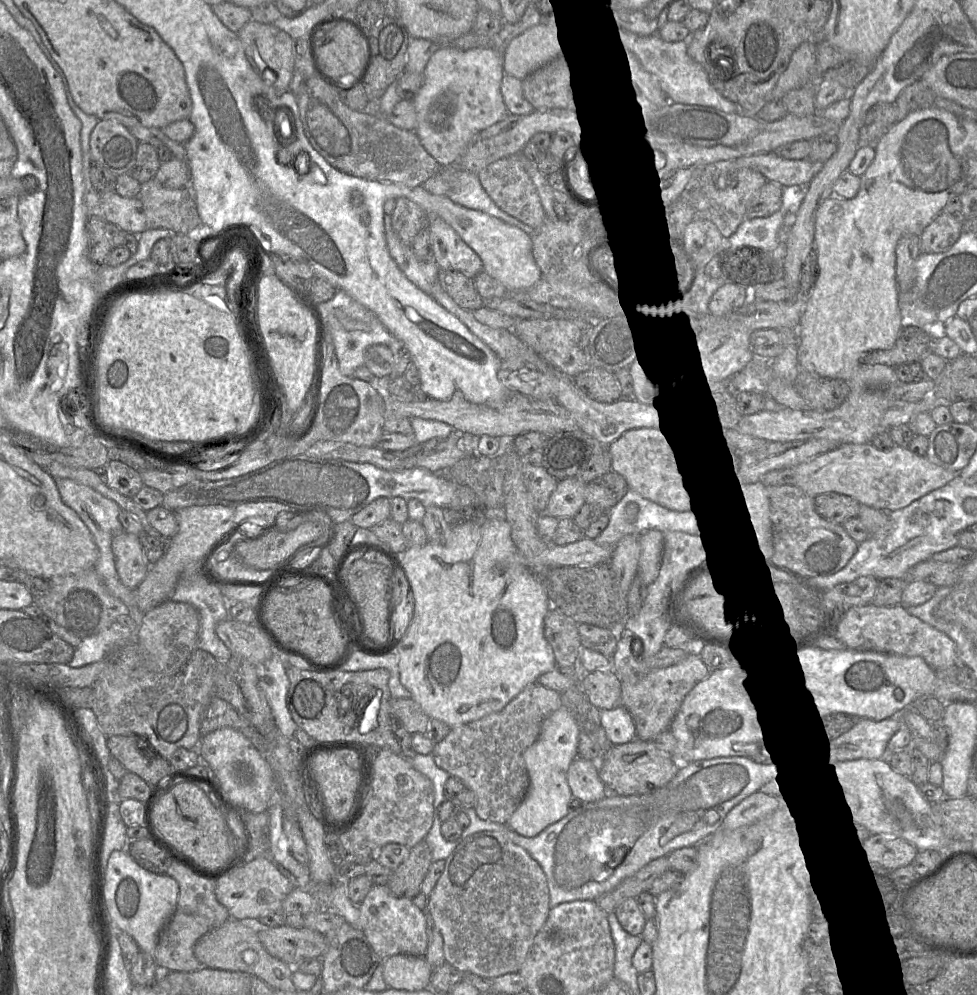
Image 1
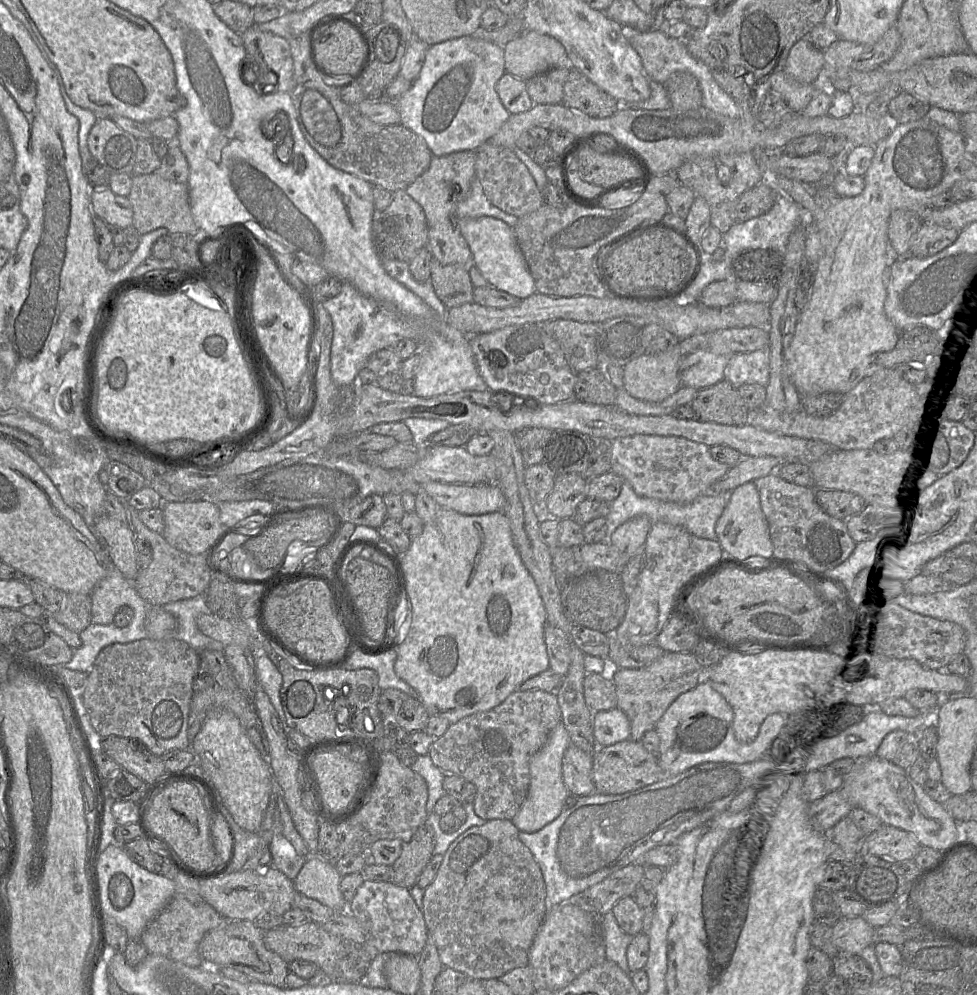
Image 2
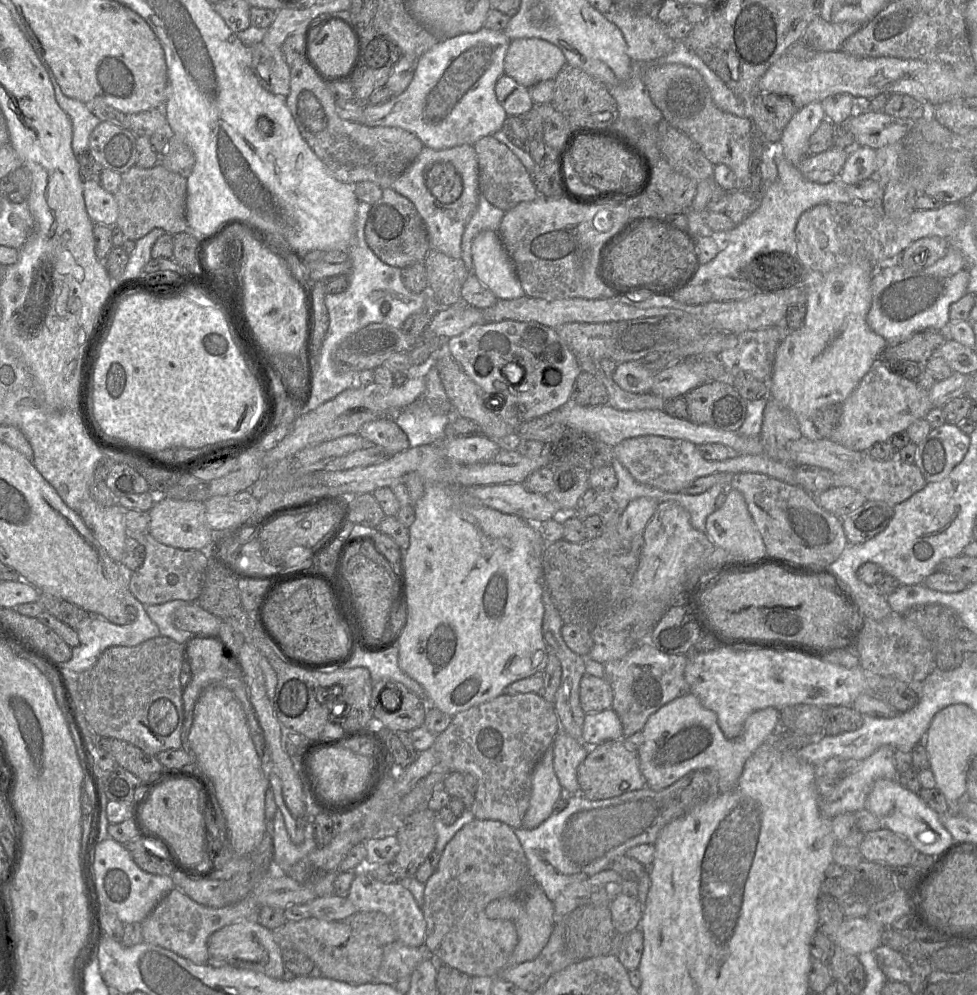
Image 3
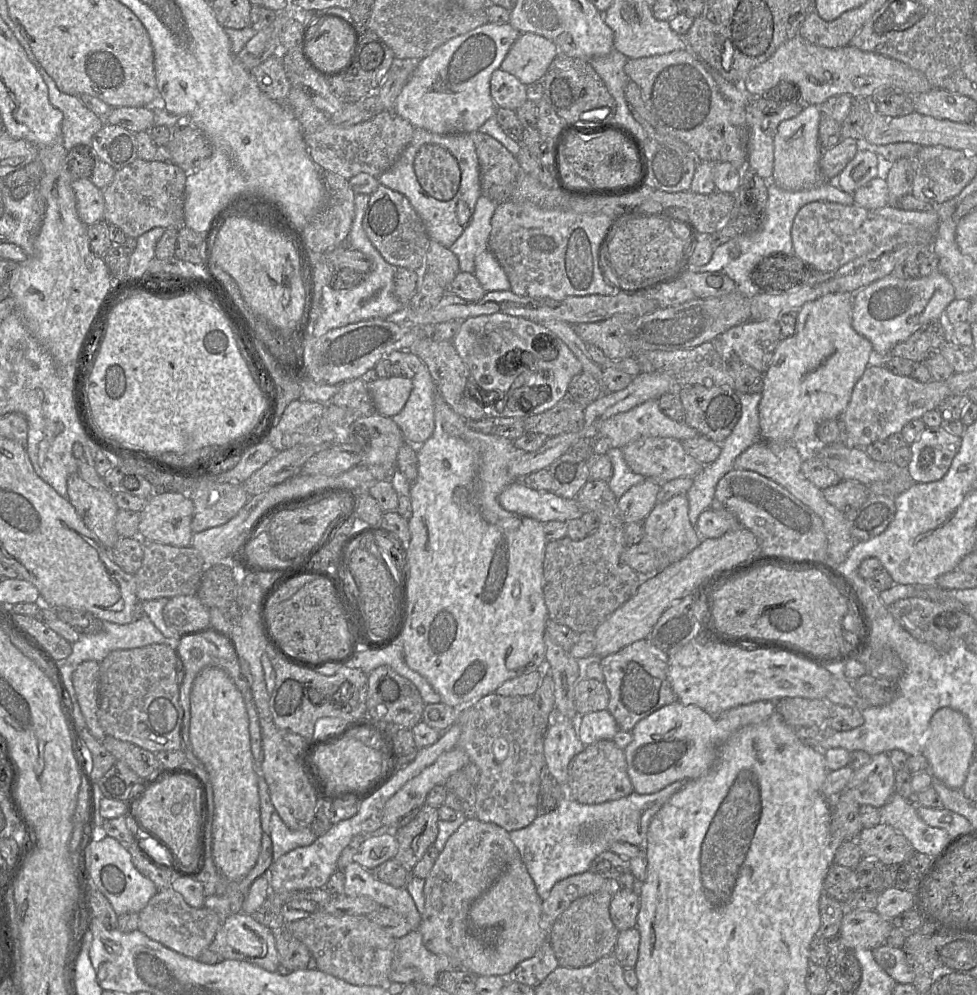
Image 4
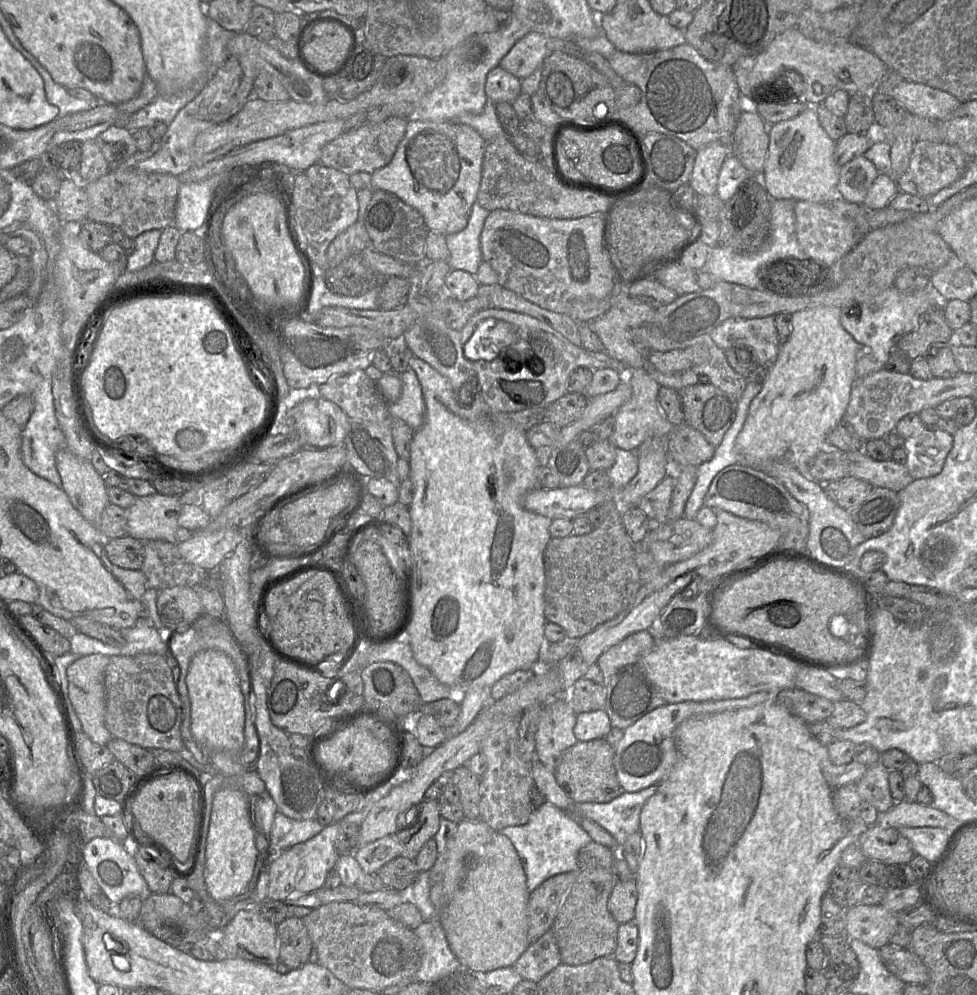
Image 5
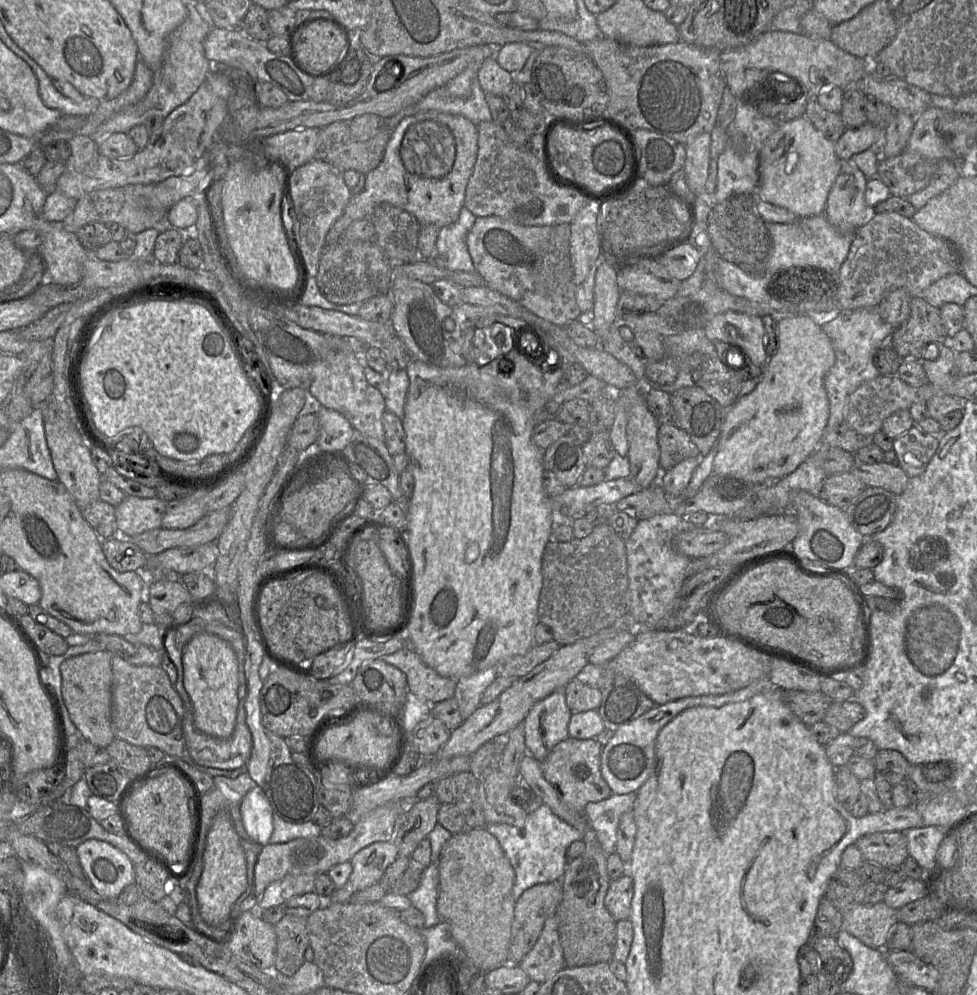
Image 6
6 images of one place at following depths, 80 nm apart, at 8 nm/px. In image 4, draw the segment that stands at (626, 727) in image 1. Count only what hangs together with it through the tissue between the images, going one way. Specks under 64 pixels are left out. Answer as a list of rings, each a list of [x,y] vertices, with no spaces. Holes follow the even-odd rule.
[[[608,710],[587,713],[577,718],[577,735],[585,746],[601,740],[613,740],[618,730]]]

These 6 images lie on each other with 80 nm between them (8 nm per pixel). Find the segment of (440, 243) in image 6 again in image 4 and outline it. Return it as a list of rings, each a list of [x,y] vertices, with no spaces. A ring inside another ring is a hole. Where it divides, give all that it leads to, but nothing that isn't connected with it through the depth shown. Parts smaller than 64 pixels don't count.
[[[480,196],[469,225],[450,246],[450,251],[458,258],[460,271],[475,273],[476,256],[488,249],[491,218],[497,205],[489,198]]]

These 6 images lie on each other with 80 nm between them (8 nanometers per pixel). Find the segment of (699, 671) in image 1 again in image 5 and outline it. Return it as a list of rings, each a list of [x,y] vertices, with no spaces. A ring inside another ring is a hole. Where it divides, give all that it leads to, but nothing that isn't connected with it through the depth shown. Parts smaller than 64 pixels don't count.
[[[642,630],[610,647],[598,658],[596,663],[603,673],[602,685],[606,689],[604,711],[612,727],[624,730],[655,708],[667,704],[667,701],[648,679],[642,666],[643,657],[649,654],[654,646],[655,640],[650,632]]]

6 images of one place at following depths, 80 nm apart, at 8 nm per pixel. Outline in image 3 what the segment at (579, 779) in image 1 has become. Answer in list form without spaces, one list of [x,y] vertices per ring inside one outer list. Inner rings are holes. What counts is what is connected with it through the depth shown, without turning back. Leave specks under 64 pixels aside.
[[[559,731],[553,740],[552,749],[554,771],[563,791],[565,791],[565,793],[575,793],[577,790],[579,790],[577,770],[579,765],[588,755],[590,749],[589,746],[587,746],[587,744],[580,744],[568,734],[564,733],[563,731]]]

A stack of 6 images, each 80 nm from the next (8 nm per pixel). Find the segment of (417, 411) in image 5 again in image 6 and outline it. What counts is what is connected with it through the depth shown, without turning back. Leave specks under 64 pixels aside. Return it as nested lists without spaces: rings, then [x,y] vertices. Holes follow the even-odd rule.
[[[389,370],[379,390],[385,398],[386,410],[403,419],[409,388],[406,370]]]

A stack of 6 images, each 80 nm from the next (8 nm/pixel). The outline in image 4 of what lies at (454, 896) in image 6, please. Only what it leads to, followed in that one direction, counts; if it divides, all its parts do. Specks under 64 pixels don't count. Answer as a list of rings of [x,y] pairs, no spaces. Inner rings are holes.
[[[522,859],[512,860],[490,888],[475,900],[468,914],[468,924],[471,930],[481,930],[491,926],[498,927],[501,930],[500,941],[496,946],[485,946],[474,936],[468,936],[459,949],[461,967],[477,976],[508,977],[520,962],[531,958],[548,938],[548,932],[540,925],[542,901],[543,899],[537,893],[535,883]]]

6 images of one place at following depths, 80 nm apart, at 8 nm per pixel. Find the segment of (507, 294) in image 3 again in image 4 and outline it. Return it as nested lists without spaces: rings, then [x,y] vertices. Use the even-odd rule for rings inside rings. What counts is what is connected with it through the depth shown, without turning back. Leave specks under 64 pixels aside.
[[[488,249],[476,256],[474,275],[486,292],[510,290],[505,271]]]

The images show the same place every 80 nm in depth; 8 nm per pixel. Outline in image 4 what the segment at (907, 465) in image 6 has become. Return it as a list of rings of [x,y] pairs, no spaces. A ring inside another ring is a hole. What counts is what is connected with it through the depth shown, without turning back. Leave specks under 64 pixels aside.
[[[944,426],[926,427],[917,440],[909,444],[912,457],[907,470],[915,483],[929,483],[942,479],[961,443],[961,437],[951,434]]]

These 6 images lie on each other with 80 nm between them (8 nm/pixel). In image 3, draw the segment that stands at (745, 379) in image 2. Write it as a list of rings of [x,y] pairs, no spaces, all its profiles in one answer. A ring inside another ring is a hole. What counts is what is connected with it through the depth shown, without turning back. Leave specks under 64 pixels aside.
[[[778,326],[745,331],[738,335],[736,347],[722,351],[718,356],[724,364],[731,381],[740,371],[751,374],[758,380],[768,382],[775,351],[780,343]]]

